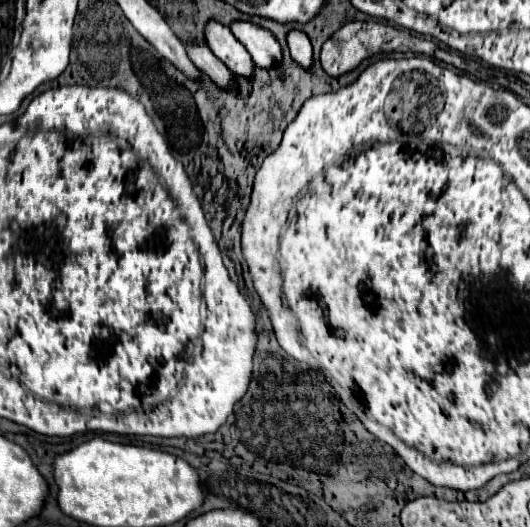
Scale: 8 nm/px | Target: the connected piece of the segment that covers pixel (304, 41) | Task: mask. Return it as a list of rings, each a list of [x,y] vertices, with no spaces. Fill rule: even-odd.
[[[292,30],[292,32],[288,32],[288,46],[290,46],[292,60],[298,62],[302,68],[310,70],[314,64],[314,58],[312,58],[312,44],[310,44],[308,36],[300,30]]]

